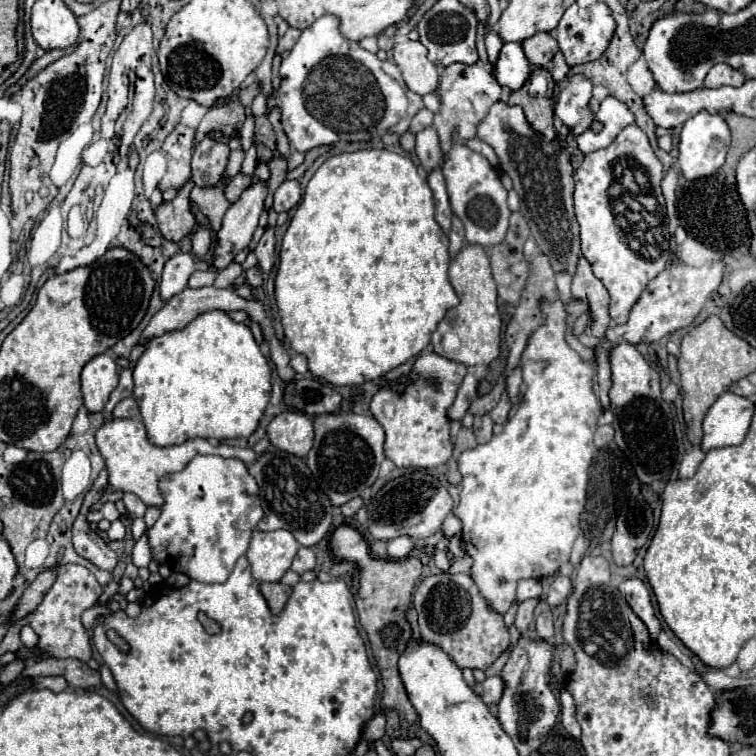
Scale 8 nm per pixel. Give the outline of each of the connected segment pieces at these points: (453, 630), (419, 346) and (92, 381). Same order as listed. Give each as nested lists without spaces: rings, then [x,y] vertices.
[[[441,573],[441,575],[425,577],[413,595],[413,605],[415,611],[419,613],[421,639],[441,645],[443,651],[449,653],[451,659],[461,669],[485,671],[507,649],[509,631],[503,625],[503,617],[487,609],[485,599],[481,597],[471,575],[467,573],[459,573],[459,575]]]
[[[365,149],[365,151],[355,151],[355,153],[341,153],[329,157],[311,177],[305,189],[303,201],[297,205],[297,211],[285,231],[283,243],[281,243],[281,253],[279,253],[279,267],[277,267],[277,277],[275,277],[275,299],[279,305],[281,313],[281,323],[285,329],[285,339],[291,351],[301,353],[307,357],[309,371],[315,377],[325,379],[331,385],[337,387],[359,387],[367,381],[375,381],[383,377],[387,371],[403,365],[405,361],[417,357],[429,343],[431,335],[437,327],[437,323],[445,317],[445,313],[459,303],[451,283],[449,283],[449,237],[441,231],[439,223],[433,217],[435,213],[435,199],[433,191],[427,185],[427,179],[419,175],[417,165],[407,157],[399,155],[387,149]]]
[[[109,353],[93,357],[81,373],[81,391],[89,413],[101,413],[109,395],[117,387],[119,375],[115,359]]]

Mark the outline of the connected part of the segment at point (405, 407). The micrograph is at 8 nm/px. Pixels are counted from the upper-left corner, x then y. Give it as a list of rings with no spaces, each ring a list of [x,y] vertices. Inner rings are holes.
[[[421,353],[413,363],[411,373],[407,375],[403,393],[395,391],[391,385],[385,385],[373,395],[369,409],[371,409],[373,417],[385,429],[385,437],[387,437],[385,439],[385,455],[397,467],[429,469],[429,467],[437,467],[437,465],[441,465],[449,459],[449,455],[453,451],[453,443],[451,443],[451,419],[449,419],[447,411],[449,411],[449,407],[453,405],[453,401],[457,397],[457,389],[461,387],[465,373],[467,373],[467,367],[463,363],[445,359],[437,353]]]

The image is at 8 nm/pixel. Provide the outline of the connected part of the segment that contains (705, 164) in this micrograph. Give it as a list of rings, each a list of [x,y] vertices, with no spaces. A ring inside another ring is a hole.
[[[699,111],[691,119],[687,119],[681,129],[679,161],[677,161],[685,179],[693,181],[703,175],[713,175],[725,163],[729,143],[731,143],[731,133],[729,133],[729,127],[721,115],[711,115],[707,111]]]

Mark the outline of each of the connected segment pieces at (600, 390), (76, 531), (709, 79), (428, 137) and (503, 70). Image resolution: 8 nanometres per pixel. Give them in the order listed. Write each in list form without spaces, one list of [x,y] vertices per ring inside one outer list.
[[[603,341],[603,351],[597,353],[597,375],[595,375],[595,385],[593,385],[593,391],[597,395],[597,399],[601,401],[601,405],[607,409],[609,407],[609,397],[607,397],[607,391],[611,387],[611,371],[609,371],[609,349],[611,349],[611,343]]]
[[[77,519],[73,525],[73,547],[83,559],[91,561],[99,569],[113,571],[113,567],[117,565],[117,553],[89,529],[85,519]]]
[[[717,63],[709,75],[705,77],[705,87],[723,87],[723,85],[733,85],[733,87],[739,87],[745,83],[745,75],[733,67],[729,67],[727,63]]]
[[[425,127],[423,131],[417,133],[417,145],[415,145],[415,153],[425,169],[425,173],[431,173],[433,169],[437,169],[443,161],[443,149],[441,149],[441,141],[439,135],[433,127]]]
[[[505,43],[499,55],[499,61],[493,69],[499,85],[509,89],[521,89],[531,75],[531,65],[525,59],[525,51],[521,51],[521,43]]]

